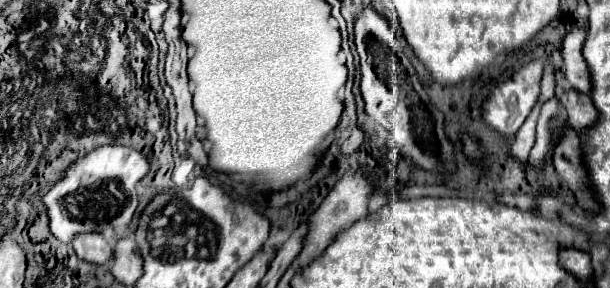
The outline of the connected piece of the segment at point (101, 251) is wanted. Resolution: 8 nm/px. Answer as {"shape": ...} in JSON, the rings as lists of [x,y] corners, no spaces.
{"shape":[[[78,233],[70,241],[74,253],[90,263],[110,263],[112,245],[100,233]]]}

